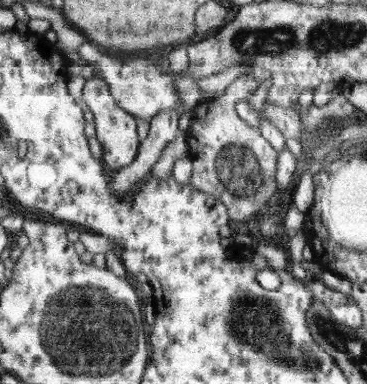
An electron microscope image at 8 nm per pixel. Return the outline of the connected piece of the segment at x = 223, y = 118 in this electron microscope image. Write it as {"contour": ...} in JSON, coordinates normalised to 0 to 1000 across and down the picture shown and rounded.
{"contour":[[[662,193],[624,224],[608,253],[556,263],[531,286],[534,318],[512,341],[515,409],[529,430],[520,484],[545,500],[575,505],[624,536],[629,573],[673,573],[717,555],[757,500],[757,398],[651,302],[643,271],[659,250],[678,250],[708,221],[681,195]]]}

